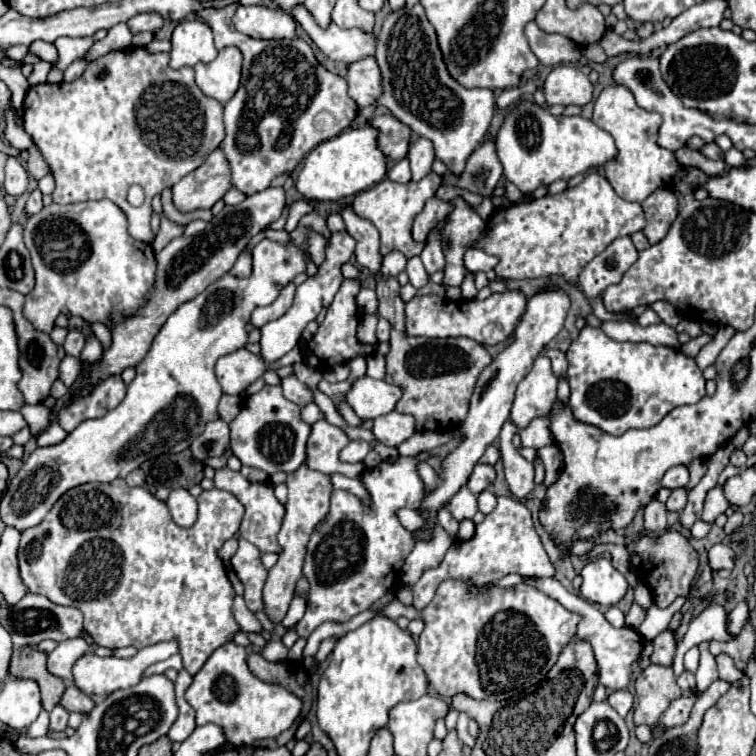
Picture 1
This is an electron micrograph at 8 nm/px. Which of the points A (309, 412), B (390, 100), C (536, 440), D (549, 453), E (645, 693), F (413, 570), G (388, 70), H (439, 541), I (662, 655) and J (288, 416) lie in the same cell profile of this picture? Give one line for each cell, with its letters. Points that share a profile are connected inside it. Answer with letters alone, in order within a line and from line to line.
A
B G
C
D
E
F H
I
J

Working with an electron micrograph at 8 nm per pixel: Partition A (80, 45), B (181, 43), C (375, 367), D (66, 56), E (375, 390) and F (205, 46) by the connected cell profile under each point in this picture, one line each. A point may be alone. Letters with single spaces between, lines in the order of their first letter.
A D
B F
C
E

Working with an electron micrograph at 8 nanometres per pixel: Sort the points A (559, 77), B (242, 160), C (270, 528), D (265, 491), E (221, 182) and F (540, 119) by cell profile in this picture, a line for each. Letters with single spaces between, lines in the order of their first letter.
A
B
C D
E
F

